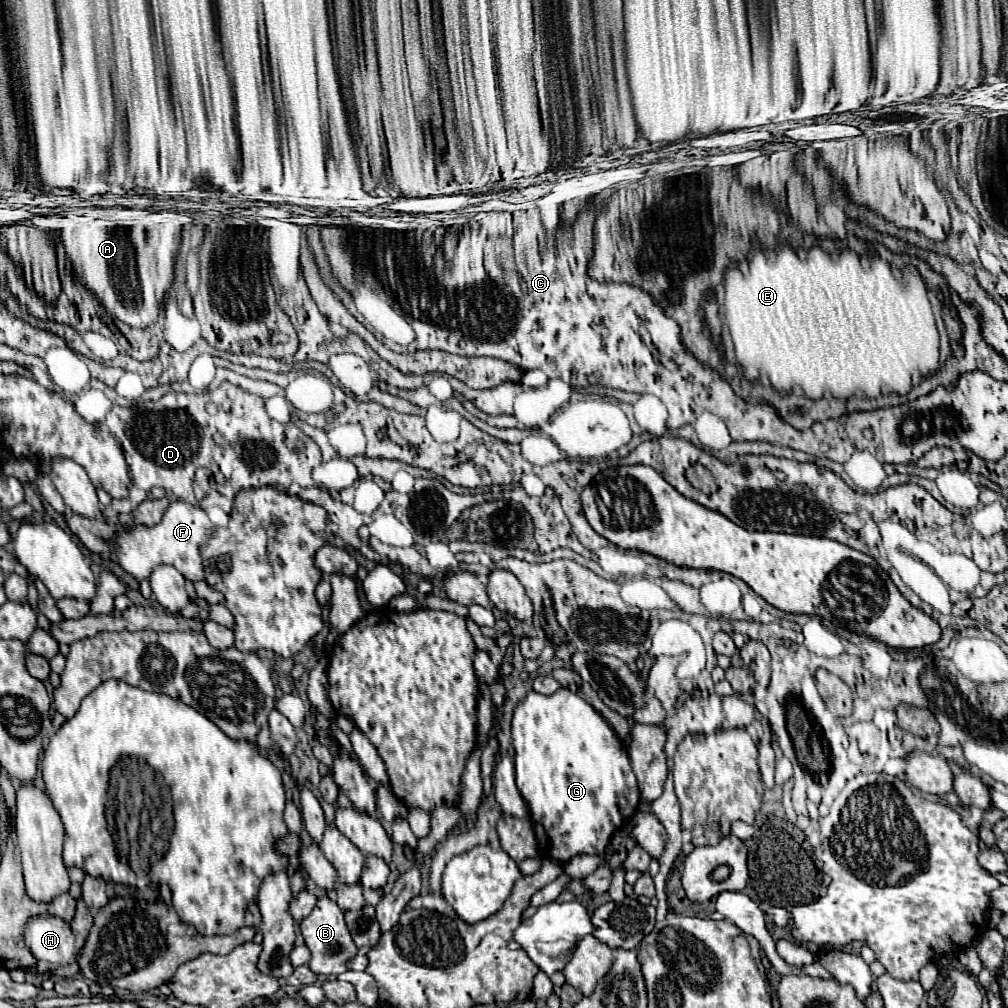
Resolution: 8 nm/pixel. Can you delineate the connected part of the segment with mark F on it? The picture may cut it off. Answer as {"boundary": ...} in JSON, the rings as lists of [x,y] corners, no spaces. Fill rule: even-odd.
{"boundary":[[[174,500],[156,526],[144,526],[144,524],[128,526],[126,530],[120,530],[114,538],[110,538],[112,544],[110,556],[138,582],[148,578],[158,564],[170,564],[178,568],[184,574],[184,578],[196,582],[204,578],[200,546],[208,540],[210,532],[212,532],[212,522],[208,520],[206,512],[200,506],[188,506],[182,500]]]}

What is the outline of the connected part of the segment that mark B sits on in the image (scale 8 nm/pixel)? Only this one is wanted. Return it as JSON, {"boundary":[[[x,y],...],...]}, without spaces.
{"boundary":[[[328,896],[318,898],[318,902],[316,902],[314,910],[310,912],[310,916],[306,916],[300,922],[300,932],[304,936],[304,944],[312,952],[308,968],[314,974],[336,974],[338,976],[338,974],[342,974],[342,972],[348,970],[348,962],[358,954],[358,946],[354,946],[354,940],[350,938],[350,932],[346,928],[344,912]]]}

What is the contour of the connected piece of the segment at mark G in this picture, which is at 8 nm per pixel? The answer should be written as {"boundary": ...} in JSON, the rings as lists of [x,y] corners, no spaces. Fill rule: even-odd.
{"boundary":[[[560,688],[552,696],[530,690],[514,710],[512,746],[516,750],[516,786],[530,808],[540,858],[550,858],[566,866],[570,858],[578,854],[604,854],[610,838],[632,818],[632,814],[636,814],[640,802],[628,752],[614,728],[600,716],[600,712],[568,688]]]}

